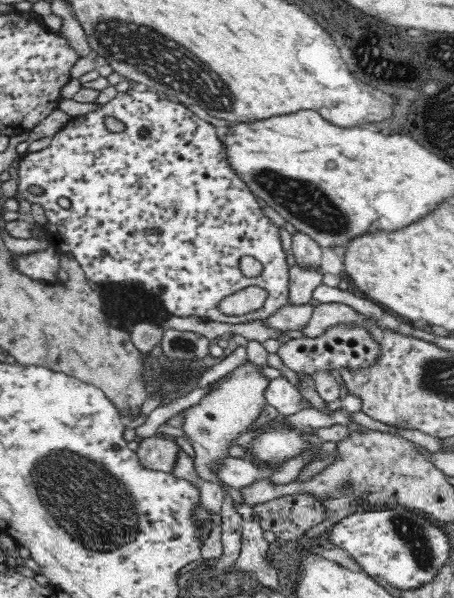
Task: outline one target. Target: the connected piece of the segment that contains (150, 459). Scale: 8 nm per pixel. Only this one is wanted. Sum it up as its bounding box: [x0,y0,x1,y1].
[136,437,180,473]

